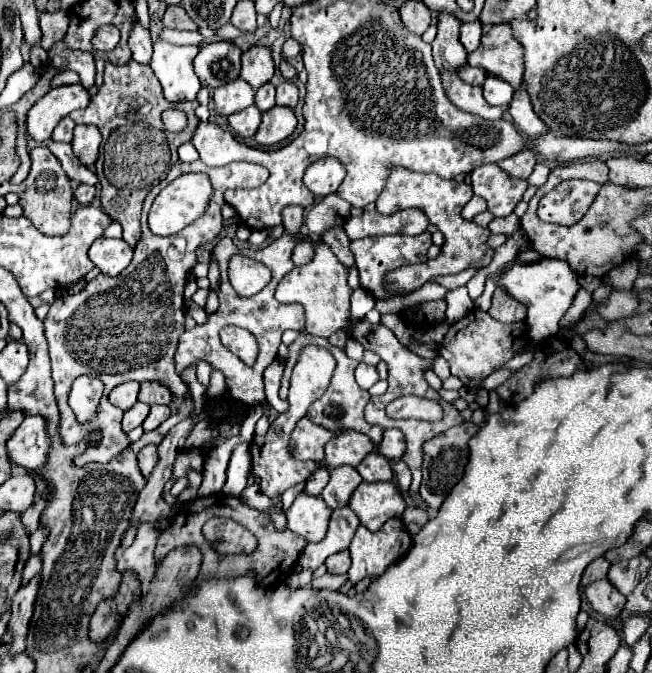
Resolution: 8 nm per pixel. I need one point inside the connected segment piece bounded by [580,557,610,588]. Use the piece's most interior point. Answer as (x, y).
(597, 569)

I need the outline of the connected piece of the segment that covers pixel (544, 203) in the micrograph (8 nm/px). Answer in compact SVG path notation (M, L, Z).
M562 181L556 189L542 197L538 205L538 217L546 223L574 225L586 215L598 187L600 185L594 181Z

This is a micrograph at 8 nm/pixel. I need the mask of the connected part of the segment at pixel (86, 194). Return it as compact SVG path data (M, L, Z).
M80 185L80 187L74 191L74 197L76 197L76 201L78 201L80 205L88 205L88 203L92 203L94 195L96 195L96 189L90 187L90 185Z

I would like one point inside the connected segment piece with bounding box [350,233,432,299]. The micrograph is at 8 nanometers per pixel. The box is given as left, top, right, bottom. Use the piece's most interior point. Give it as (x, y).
(374, 256)

